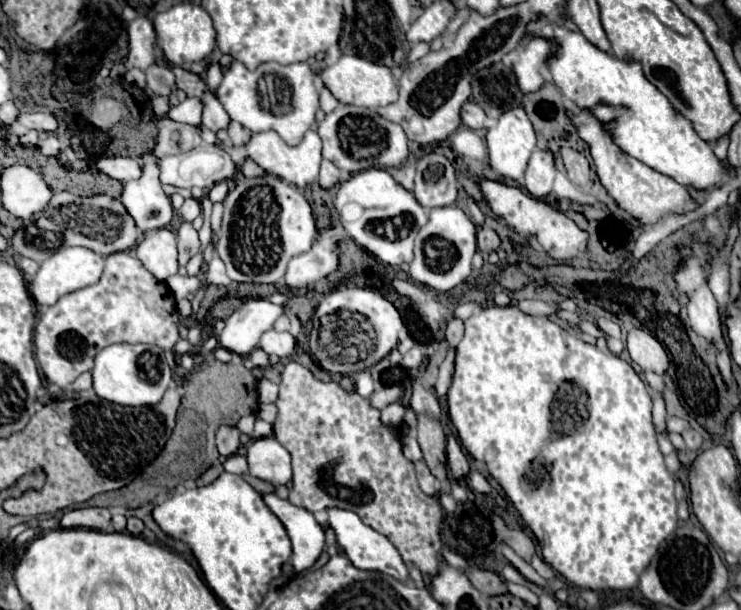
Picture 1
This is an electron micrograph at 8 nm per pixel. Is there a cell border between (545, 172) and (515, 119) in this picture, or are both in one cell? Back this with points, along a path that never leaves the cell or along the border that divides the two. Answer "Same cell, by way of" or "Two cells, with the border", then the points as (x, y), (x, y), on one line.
Two cells, with the border (522, 181), (524, 178), (525, 171), (528, 167), (529, 159), (531, 158), (531, 155), (534, 153), (534, 150), (537, 149)

